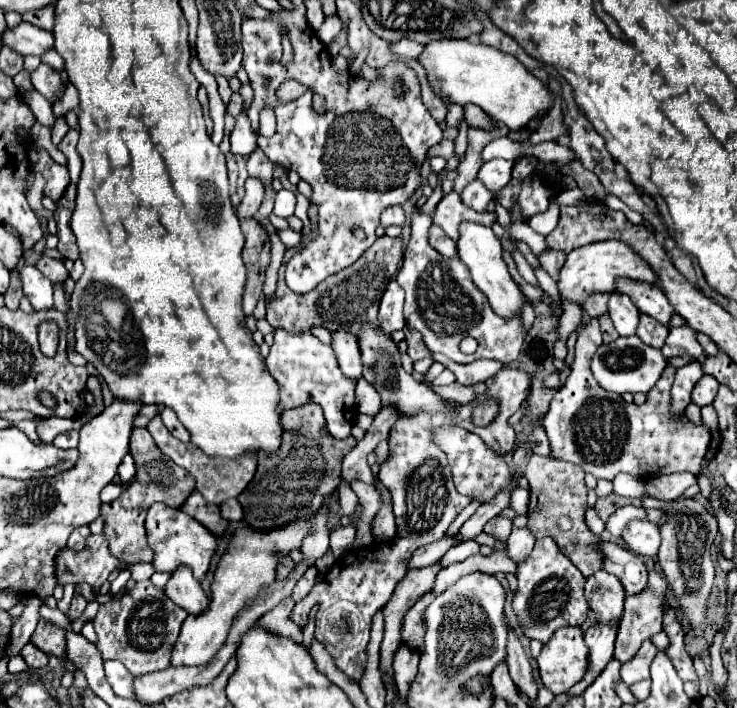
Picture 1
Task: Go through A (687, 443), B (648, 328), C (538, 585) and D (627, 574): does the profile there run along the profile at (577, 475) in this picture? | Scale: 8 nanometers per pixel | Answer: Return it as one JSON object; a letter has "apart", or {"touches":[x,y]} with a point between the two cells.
{"A":{"touches":[570,462]},"B":"apart","C":{"touches":[564,554]},"D":{"touches":[600,554]}}

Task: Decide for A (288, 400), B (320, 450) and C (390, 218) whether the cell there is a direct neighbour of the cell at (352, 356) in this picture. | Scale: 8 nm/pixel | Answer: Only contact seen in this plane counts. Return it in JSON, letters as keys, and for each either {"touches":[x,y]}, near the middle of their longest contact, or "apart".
{"A":{"touches":[339,366]},"B":"apart","C":"apart"}

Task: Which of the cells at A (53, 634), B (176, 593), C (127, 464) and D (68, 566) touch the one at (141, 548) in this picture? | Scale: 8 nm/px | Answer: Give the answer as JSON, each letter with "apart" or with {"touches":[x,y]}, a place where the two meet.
{"A":"apart","B":"apart","C":{"touches":[135,467]},"D":{"touches":[111,552]}}

